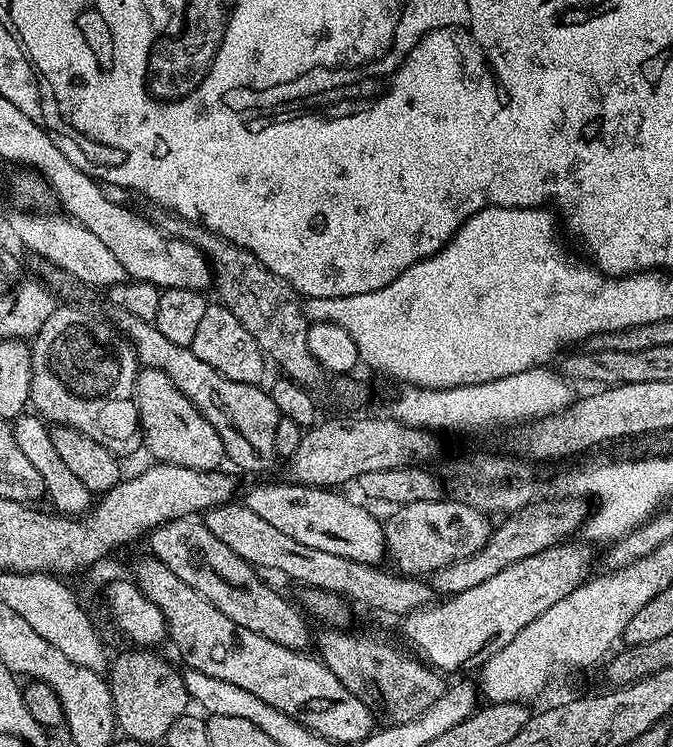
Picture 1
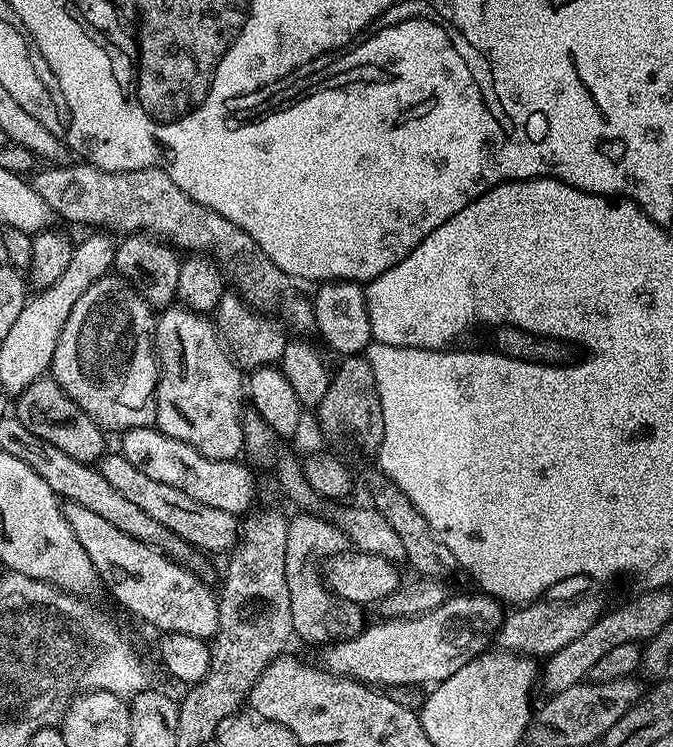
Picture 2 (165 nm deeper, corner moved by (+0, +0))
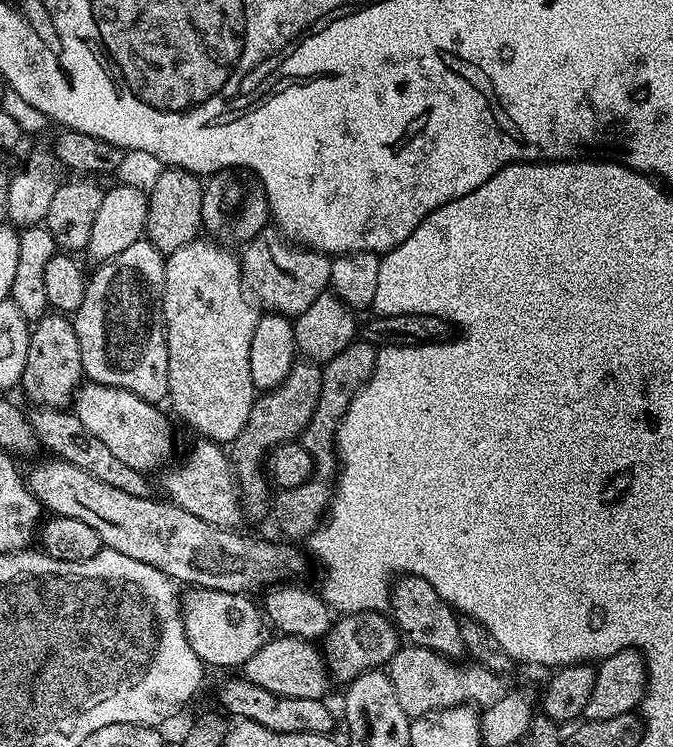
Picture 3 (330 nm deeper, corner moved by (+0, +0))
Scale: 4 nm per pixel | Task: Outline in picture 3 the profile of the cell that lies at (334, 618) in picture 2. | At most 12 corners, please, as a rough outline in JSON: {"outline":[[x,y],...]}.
{"outline":[[353,340],[322,368],[304,427],[312,473],[279,489],[281,537],[304,542],[336,493],[336,431],[374,374],[377,345]]}

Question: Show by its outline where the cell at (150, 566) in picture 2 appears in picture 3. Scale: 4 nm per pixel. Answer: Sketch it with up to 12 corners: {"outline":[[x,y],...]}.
{"outline":[[192,588],[186,638],[205,666],[239,669],[266,620],[247,595]]}

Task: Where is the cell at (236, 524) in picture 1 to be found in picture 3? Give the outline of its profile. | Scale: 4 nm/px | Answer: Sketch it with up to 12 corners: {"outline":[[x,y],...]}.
{"outline":[[75,411],[30,412],[39,447],[98,482],[149,495],[149,477],[126,466]]}

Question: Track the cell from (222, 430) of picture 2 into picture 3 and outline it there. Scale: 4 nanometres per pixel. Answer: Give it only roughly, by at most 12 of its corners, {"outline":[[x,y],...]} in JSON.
{"outline":[[231,247],[164,261],[172,408],[221,446],[258,390]]}

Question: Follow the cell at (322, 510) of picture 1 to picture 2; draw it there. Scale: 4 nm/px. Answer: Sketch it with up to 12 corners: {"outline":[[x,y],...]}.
{"outline":[[155,426],[118,448],[154,482],[237,517],[256,480],[239,459],[206,458]]}

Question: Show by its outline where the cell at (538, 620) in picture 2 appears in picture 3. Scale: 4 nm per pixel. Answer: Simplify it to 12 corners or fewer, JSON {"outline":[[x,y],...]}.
{"outline":[[409,644],[388,665],[413,720],[489,708],[510,691],[487,665]]}

